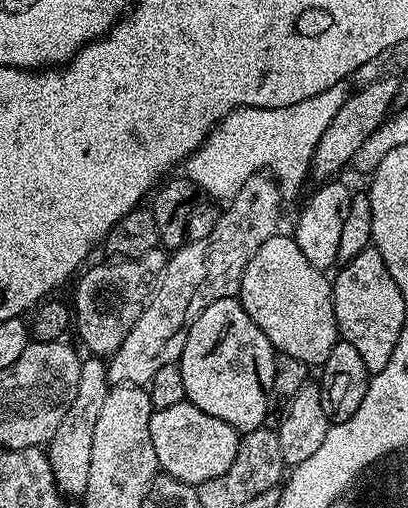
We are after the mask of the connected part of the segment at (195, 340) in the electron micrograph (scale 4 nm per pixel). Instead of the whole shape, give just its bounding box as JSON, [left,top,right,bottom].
[179,298,278,433]

